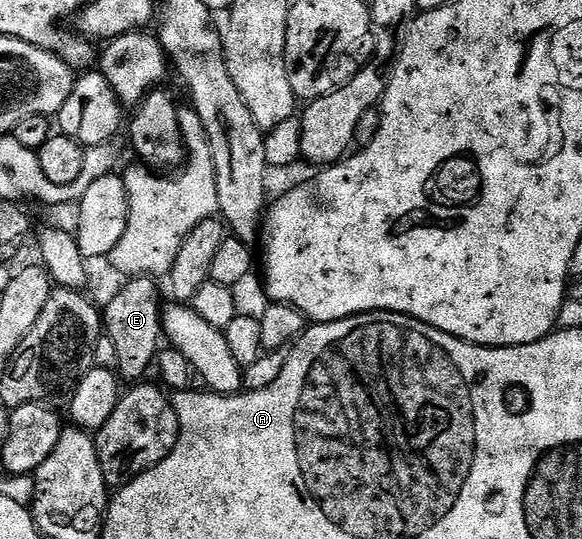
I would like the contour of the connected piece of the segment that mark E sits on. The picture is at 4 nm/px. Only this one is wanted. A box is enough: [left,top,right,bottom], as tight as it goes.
[103,276,163,384]

